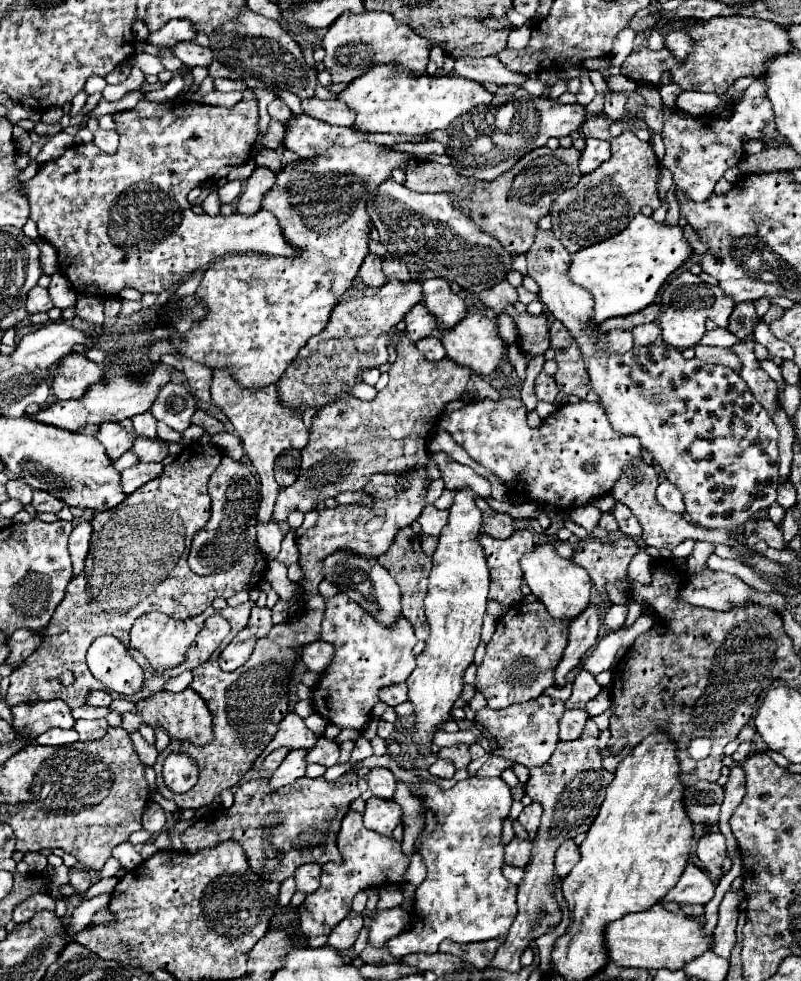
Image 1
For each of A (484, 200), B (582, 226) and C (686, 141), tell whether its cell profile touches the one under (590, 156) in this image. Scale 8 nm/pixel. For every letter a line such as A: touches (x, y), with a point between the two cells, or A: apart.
A: touches (578, 164)
B: touches (603, 162)
C: apart

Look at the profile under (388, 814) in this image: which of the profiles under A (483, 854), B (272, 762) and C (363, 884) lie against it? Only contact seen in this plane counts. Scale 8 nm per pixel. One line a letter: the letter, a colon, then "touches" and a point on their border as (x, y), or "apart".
A: apart
B: apart
C: touches (372, 829)

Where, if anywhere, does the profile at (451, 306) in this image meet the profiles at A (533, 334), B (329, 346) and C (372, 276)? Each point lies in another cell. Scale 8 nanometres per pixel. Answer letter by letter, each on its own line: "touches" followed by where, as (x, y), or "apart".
A: apart
B: touches (422, 291)
C: apart

